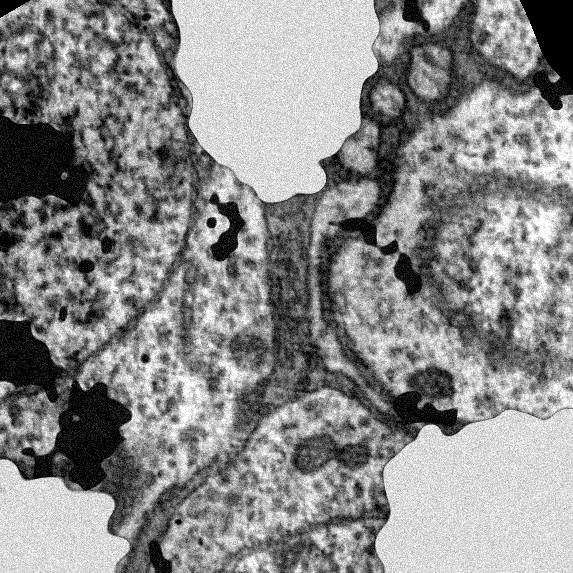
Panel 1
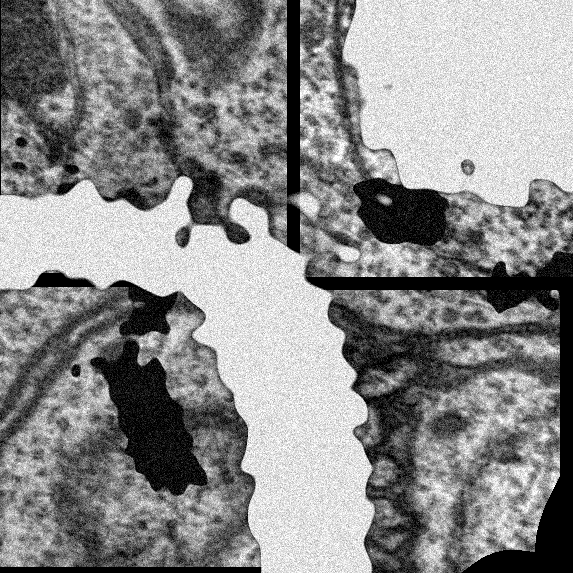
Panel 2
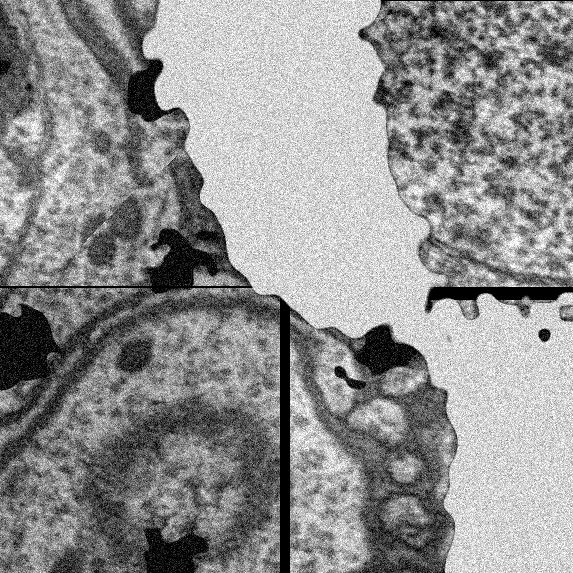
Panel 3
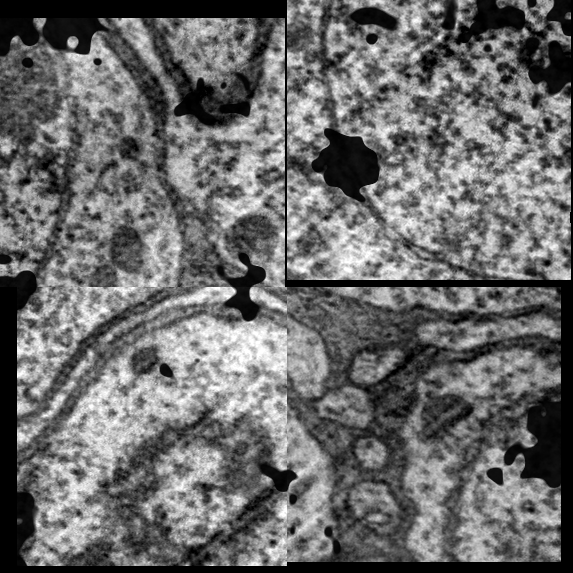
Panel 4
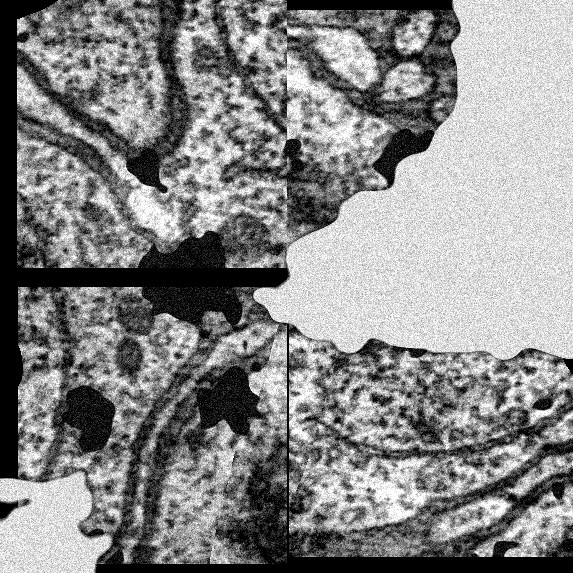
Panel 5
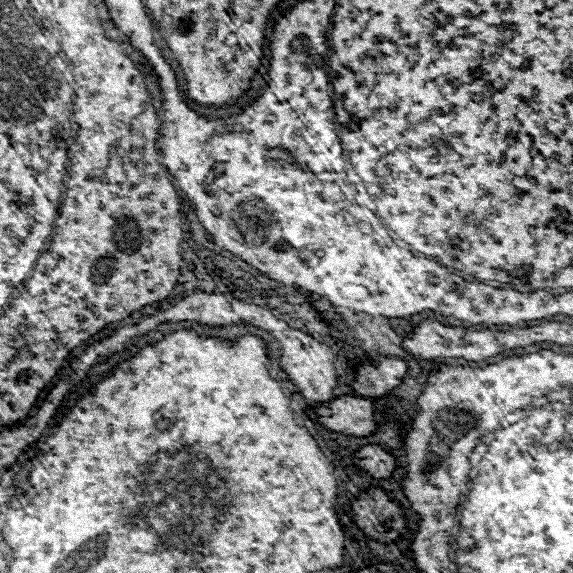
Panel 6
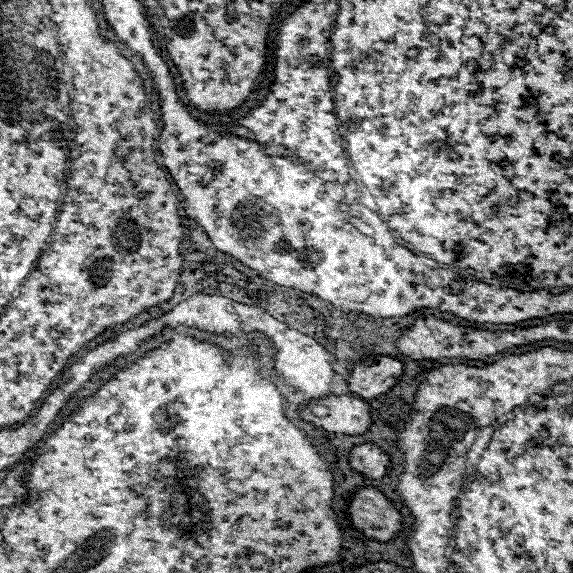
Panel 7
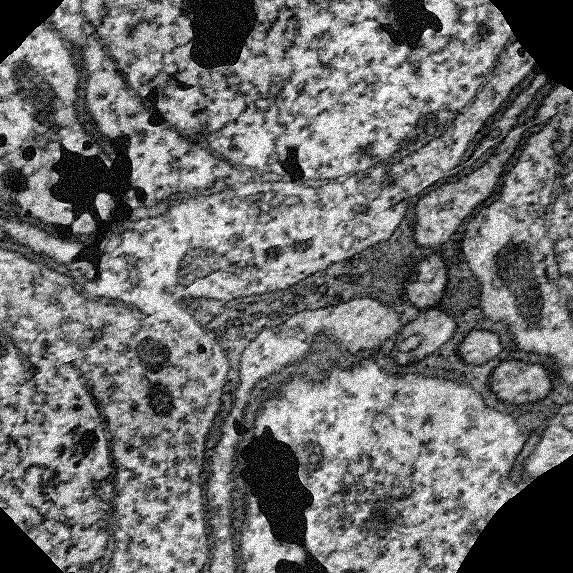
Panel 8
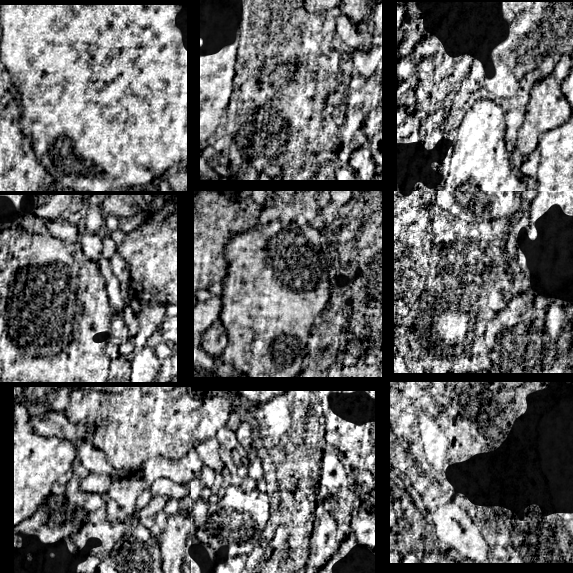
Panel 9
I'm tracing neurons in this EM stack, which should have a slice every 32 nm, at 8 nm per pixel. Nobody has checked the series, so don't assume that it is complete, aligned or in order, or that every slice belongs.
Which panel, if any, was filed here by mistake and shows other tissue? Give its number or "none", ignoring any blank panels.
9

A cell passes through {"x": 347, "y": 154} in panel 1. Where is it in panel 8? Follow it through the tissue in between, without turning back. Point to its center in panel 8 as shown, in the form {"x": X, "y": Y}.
{"x": 435, "y": 327}

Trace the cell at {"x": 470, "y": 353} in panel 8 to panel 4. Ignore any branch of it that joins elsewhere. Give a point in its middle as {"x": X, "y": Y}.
{"x": 375, "y": 456}

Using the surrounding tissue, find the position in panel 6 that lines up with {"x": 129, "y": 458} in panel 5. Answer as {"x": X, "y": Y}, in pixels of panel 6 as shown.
{"x": 59, "y": 359}

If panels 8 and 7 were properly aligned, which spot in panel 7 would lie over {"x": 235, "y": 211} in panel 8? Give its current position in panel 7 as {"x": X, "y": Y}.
{"x": 321, "y": 202}

